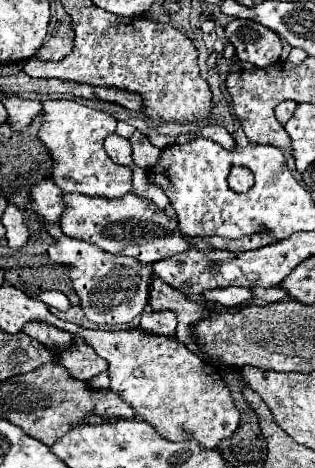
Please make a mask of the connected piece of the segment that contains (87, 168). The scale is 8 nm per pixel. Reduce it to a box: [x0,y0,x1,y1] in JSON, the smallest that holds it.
[37,100,131,198]

